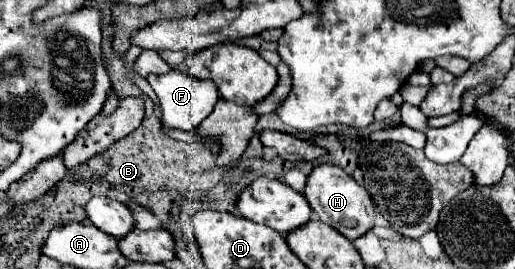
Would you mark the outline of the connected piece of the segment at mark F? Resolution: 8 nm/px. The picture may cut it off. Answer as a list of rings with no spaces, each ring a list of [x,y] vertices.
[[[172,69],[166,75],[148,75],[148,83],[158,95],[162,109],[162,123],[166,127],[176,127],[182,131],[192,131],[194,127],[198,127],[214,111],[214,105],[220,99],[218,89],[216,85],[212,85],[212,81],[198,81],[196,77],[182,73],[178,69]]]

